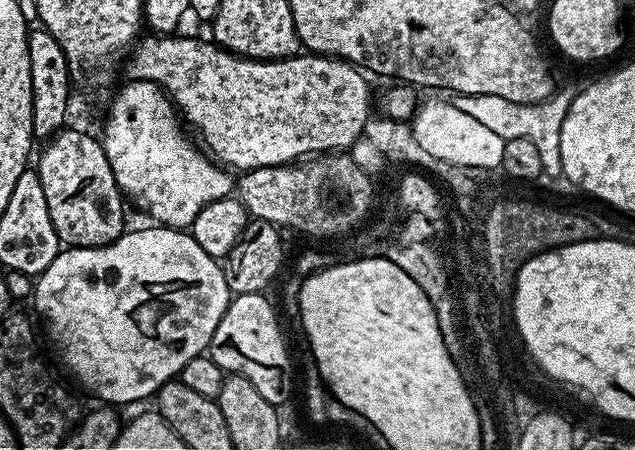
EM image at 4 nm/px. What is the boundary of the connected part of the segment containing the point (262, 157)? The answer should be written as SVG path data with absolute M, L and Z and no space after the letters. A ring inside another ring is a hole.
M147 34L147 37L144 35L142 39L134 45L130 55L126 57L126 60L128 59L128 77L130 77L131 80L148 80L149 82L159 85L159 87L167 93L171 103L174 104L176 109L181 113L182 119L186 121L188 125L191 123L192 126L203 135L204 145L202 144L202 147L206 149L224 169L236 170L235 168L239 168L238 171L240 173L245 173L254 168L272 168L278 164L294 164L302 161L304 158L310 157L312 154L338 153L340 150L350 149L354 141L364 135L365 130L363 130L363 127L367 124L367 111L371 108L371 88L367 85L366 78L368 79L368 77L364 75L356 65L345 60L340 60L334 56L316 56L314 54L284 56L282 60L253 60L247 56L235 55L219 47L214 42L208 42L208 44L206 44L203 40L194 40L191 36L179 35L180 34Z

